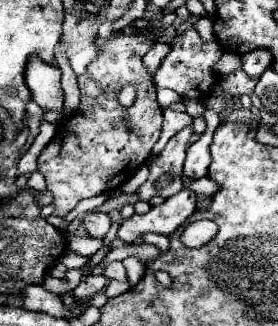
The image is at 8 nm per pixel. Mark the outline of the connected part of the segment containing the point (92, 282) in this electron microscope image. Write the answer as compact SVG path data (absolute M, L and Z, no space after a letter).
M90 275L90 277L82 277L80 285L74 289L74 297L84 301L94 297L98 291L102 291L106 287L106 277L104 275Z

